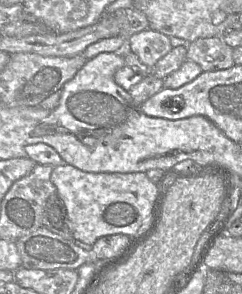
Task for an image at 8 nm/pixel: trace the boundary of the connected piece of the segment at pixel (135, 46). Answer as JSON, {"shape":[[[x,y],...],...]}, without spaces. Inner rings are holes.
{"shape":[[[152,29],[134,33],[127,38],[127,49],[149,67],[154,66],[172,48],[168,35]]]}

